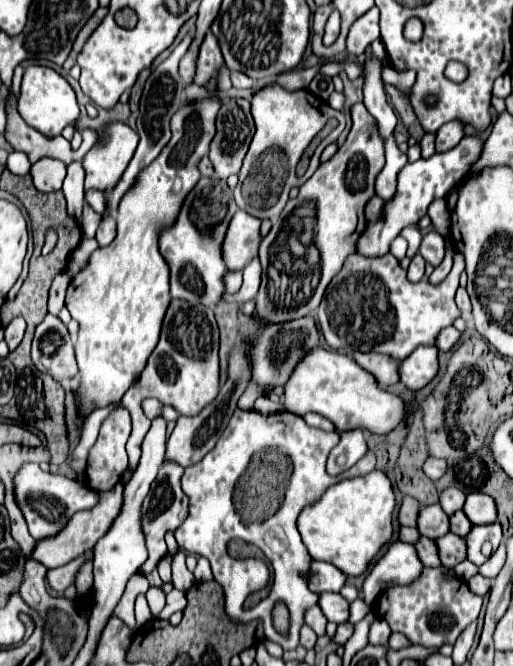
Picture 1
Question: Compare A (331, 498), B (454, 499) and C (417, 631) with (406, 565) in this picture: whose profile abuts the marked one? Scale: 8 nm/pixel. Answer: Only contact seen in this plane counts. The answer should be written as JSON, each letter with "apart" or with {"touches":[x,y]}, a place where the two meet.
{"A":{"touches":[370,564]},"B":"apart","C":{"touches":[398,584]}}

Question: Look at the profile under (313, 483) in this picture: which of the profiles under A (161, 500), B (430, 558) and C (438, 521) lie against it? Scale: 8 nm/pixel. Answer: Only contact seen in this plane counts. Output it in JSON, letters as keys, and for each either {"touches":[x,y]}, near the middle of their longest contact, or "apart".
{"A":{"touches":[187,497]},"B":"apart","C":"apart"}

